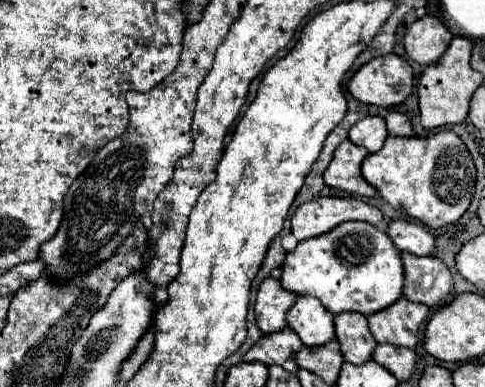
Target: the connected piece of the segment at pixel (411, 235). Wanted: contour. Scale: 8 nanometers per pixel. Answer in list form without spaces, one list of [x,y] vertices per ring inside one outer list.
[[[392,220],[386,232],[400,252],[410,252],[416,256],[430,256],[436,248],[436,236],[416,222]]]

